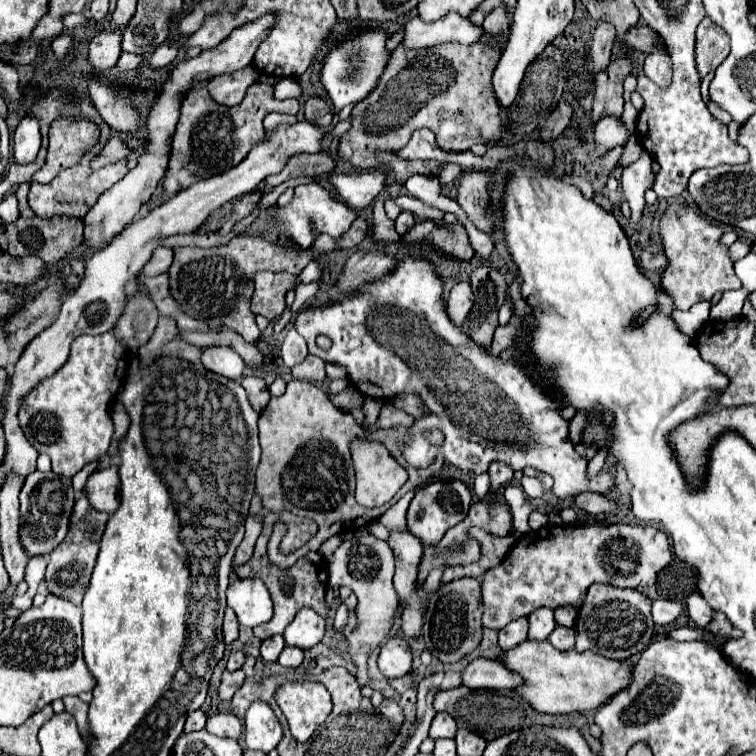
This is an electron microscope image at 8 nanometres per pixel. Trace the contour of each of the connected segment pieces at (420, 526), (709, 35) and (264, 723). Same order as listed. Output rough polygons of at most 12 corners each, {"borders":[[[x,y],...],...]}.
{"borders":[[[462,481],[428,483],[416,491],[406,529],[436,545],[468,515]],[[708,17],[696,31],[696,69],[714,71],[728,55],[728,39]],[[264,701],[244,719],[248,749],[272,751],[282,727]]]}

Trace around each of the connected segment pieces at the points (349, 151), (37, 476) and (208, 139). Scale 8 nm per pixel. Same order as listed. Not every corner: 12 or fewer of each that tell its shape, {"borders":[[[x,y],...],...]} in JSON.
{"borders":[[[398,45],[338,157],[398,183],[440,163],[392,153],[430,127],[444,151],[496,145],[502,47]],[[34,471],[20,491],[20,543],[28,557],[66,539],[72,477]],[[254,83],[226,107],[194,87],[172,137],[162,193],[236,167],[266,113],[298,113]]]}

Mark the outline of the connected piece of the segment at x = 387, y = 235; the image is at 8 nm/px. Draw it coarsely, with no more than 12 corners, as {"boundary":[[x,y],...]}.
{"boundary":[[384,199],[372,201],[372,235],[376,241],[398,241],[394,221],[384,213]]}

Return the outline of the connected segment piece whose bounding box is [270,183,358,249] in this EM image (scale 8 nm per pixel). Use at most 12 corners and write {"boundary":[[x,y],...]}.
{"boundary":[[320,183],[300,185],[270,217],[296,247],[340,239],[358,217]]}

